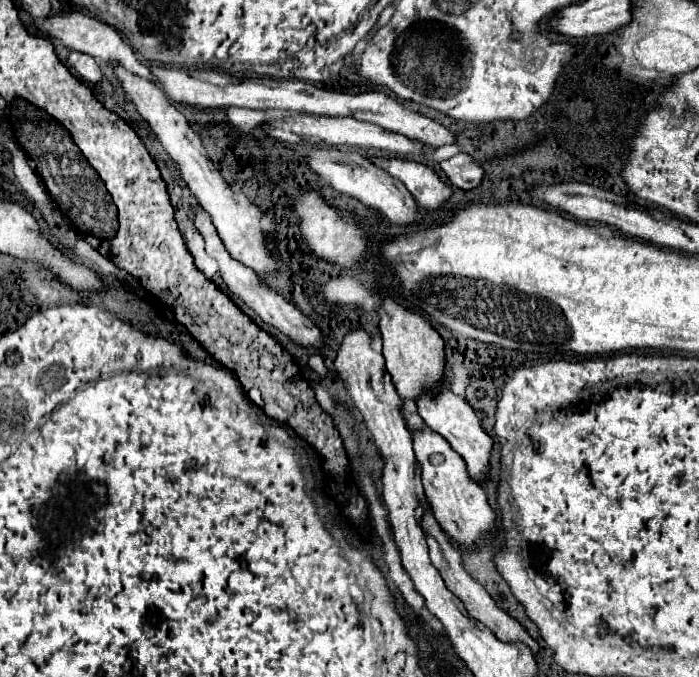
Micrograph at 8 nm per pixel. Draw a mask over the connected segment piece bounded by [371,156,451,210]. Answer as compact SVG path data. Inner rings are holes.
M371 156L371 160L391 176L401 180L405 188L415 196L415 200L419 200L419 204L423 204L429 210L439 208L451 196L451 188L443 184L439 174L427 164L405 158L379 156Z

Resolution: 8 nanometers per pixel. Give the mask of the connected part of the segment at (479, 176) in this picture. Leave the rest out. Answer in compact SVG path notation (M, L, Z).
M461 152L449 160L443 160L441 170L449 178L449 182L461 190L473 190L485 178L485 170L465 152Z

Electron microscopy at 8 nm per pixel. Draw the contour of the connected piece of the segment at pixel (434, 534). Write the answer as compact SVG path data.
M427 508L427 512L423 514L423 532L425 532L427 544L429 544L429 554L431 554L433 564L439 566L439 572L441 572L441 576L443 576L447 588L449 588L455 596L459 596L459 598L463 600L467 612L469 612L475 620L479 620L479 622L483 622L487 628L491 628L491 632L495 632L495 636L497 636L499 640L505 640L507 644L523 642L523 644L527 644L527 646L531 648L533 654L537 654L537 652L539 652L537 640L533 640L531 634L529 634L529 632L527 632L515 618L511 618L503 608L499 608L499 606L495 604L495 600L489 596L489 592L487 592L487 590L485 590L485 588L483 588L483 586L481 586L481 584L479 584L467 570L465 570L457 546L449 542L447 534L445 534L443 528L439 526L439 522L435 520L431 508Z

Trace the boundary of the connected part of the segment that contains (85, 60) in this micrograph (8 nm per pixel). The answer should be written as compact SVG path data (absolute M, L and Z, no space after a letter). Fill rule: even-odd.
M71 50L69 56L67 56L67 64L89 84L97 84L101 80L101 70L99 70L99 64L87 56L85 52L75 52Z

